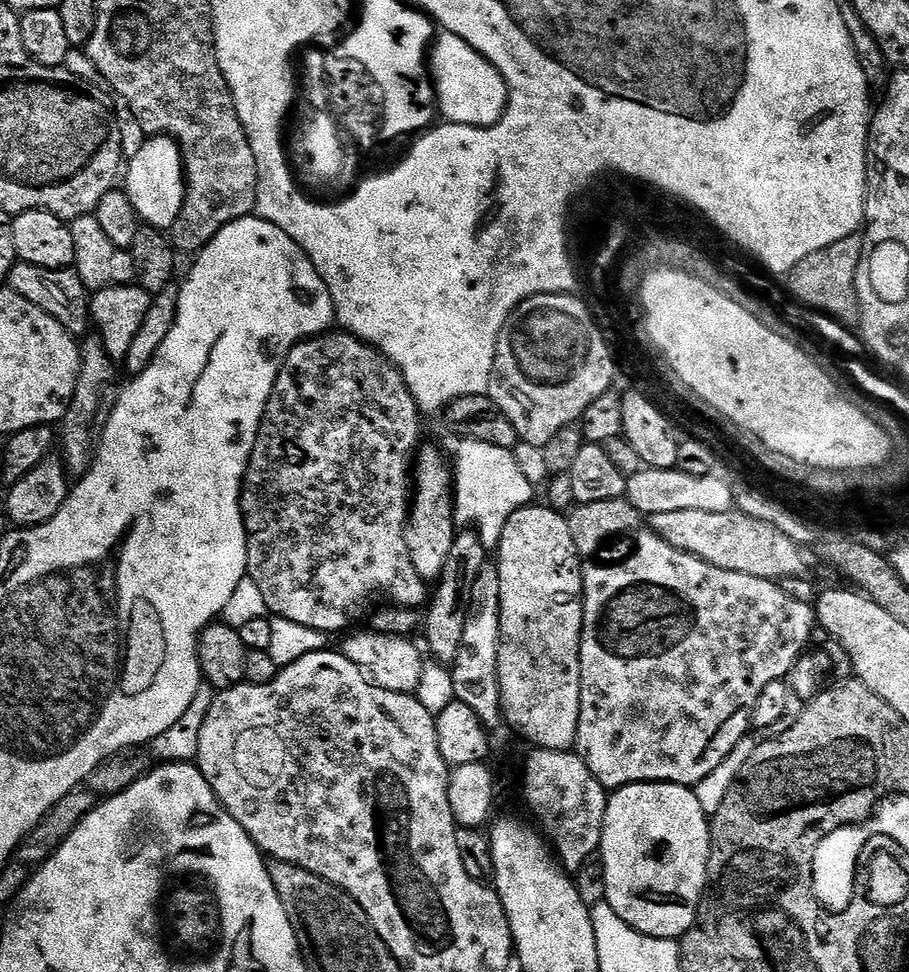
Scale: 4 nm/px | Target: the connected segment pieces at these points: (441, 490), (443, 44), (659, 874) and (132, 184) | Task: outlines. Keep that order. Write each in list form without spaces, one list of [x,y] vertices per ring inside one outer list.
[[[423,448],[419,449],[414,460],[414,491],[410,496],[406,535],[410,562],[414,562],[414,570],[420,575],[421,580],[435,582],[440,579],[442,566],[446,566],[446,558],[450,558],[450,546],[454,546],[458,531],[457,525],[454,523],[454,472],[449,461],[447,459],[444,461],[440,457],[438,449]]]
[[[450,35],[448,40],[440,41],[436,52],[436,78],[440,80],[440,96],[443,100],[444,118],[479,126],[489,125],[502,116],[504,107],[508,104],[508,87],[498,69],[460,37]]]
[[[627,784],[624,788],[617,788],[608,797],[608,809],[598,853],[598,860],[604,866],[604,877],[606,878],[604,899],[612,907],[614,914],[618,914],[618,918],[622,918],[622,922],[629,924],[634,930],[638,930],[650,938],[679,941],[692,929],[692,924],[696,920],[696,912],[700,909],[700,901],[704,899],[704,890],[708,886],[708,859],[711,849],[710,816],[703,812],[695,791],[691,787],[683,784]]]
[[[153,136],[143,142],[145,144],[133,154],[132,161],[129,164],[127,161],[122,188],[145,225],[171,226],[182,210],[186,195],[180,147],[171,136]]]

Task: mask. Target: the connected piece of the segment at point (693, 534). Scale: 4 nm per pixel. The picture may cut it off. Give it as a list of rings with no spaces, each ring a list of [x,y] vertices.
[[[666,510],[662,514],[654,514],[650,518],[650,530],[662,542],[670,542],[674,550],[682,550],[691,556],[697,556],[710,566],[718,566],[718,570],[734,570],[734,574],[750,574],[750,578],[766,578],[781,582],[795,576],[807,577],[812,568],[812,556],[805,545],[794,542],[794,538],[786,538],[782,530],[777,530],[758,518],[750,518],[750,514],[729,510],[726,512],[707,512],[706,510]]]

